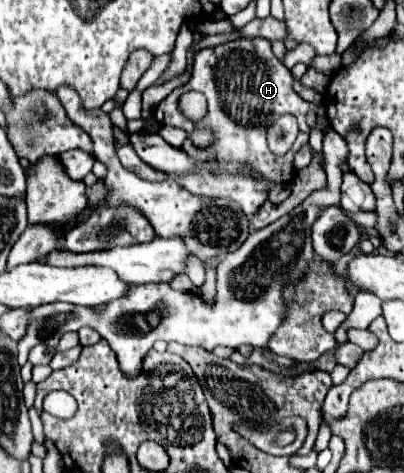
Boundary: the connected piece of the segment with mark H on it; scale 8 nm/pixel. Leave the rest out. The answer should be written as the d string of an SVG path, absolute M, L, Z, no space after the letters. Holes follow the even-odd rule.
M242 37L236 41L226 41L216 47L206 47L196 53L192 77L186 85L176 87L162 103L156 107L156 121L160 125L172 125L180 127L186 133L192 133L198 125L186 119L178 109L178 97L186 91L202 91L208 99L208 113L206 119L202 119L200 129L210 129L214 135L214 145L208 149L198 149L190 145L190 139L182 143L182 149L188 151L198 161L206 159L218 159L220 161L220 175L210 175L210 171L198 171L196 175L186 175L186 179L176 179L182 187L192 191L194 195L206 195L206 197L224 197L238 203L238 207L250 217L266 199L266 183L252 181L250 177L238 177L236 171L242 163L248 163L254 173L262 175L266 181L276 183L290 183L294 177L292 157L300 147L308 143L308 123L306 113L310 109L310 103L302 99L294 87L294 77L290 69L272 53L272 43L264 37ZM282 115L294 115L300 125L300 133L296 139L296 149L290 149L286 155L272 155L266 141L266 131L270 123L274 123Z

